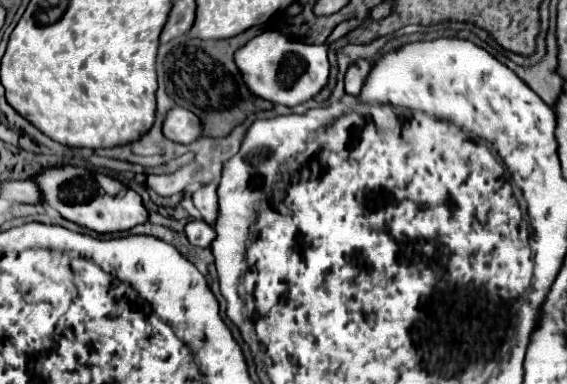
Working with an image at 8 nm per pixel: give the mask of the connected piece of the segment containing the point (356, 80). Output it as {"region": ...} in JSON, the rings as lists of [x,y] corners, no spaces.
{"region":[[[358,60],[358,64],[352,64],[346,72],[346,92],[352,96],[360,96],[360,90],[366,82],[366,76],[370,72],[370,62],[368,60]]]}

